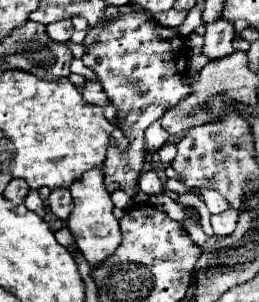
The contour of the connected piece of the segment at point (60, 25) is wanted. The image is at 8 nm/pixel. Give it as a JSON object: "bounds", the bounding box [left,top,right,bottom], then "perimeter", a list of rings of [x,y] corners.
{"bounds":[47,19,73,41],"perimeter":[[[61,19],[61,21],[55,21],[55,23],[49,23],[47,25],[47,33],[53,41],[69,41],[71,33],[73,33],[73,25],[71,25],[71,19]]]}

